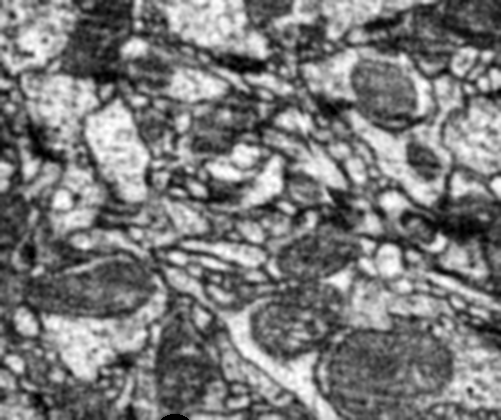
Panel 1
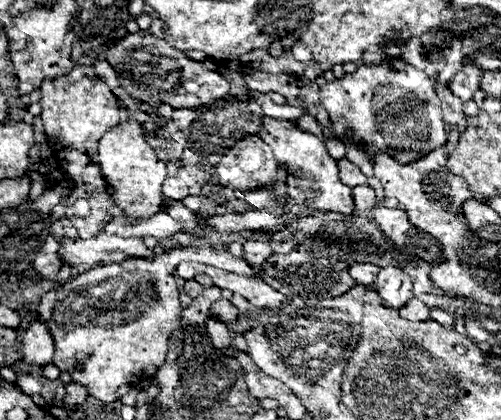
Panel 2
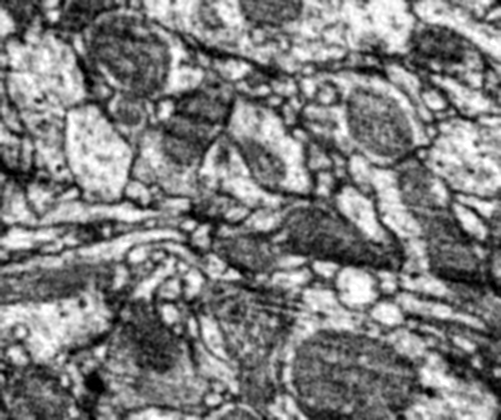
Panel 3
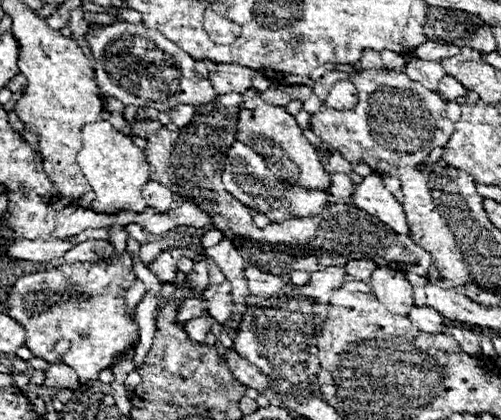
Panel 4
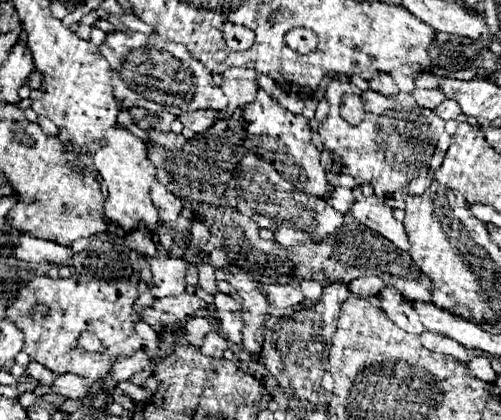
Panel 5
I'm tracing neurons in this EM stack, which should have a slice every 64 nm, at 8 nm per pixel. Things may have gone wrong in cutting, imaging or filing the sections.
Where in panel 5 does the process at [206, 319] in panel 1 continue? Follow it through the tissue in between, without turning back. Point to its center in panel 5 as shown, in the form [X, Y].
[216, 345]

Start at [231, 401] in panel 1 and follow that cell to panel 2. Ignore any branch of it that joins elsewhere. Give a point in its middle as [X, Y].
[262, 419]

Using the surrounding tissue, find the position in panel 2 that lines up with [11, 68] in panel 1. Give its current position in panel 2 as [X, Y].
[30, 80]

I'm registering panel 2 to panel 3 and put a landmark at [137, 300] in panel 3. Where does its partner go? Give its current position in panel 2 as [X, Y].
[187, 325]

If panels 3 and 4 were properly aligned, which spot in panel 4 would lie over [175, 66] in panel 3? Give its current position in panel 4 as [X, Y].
[188, 79]

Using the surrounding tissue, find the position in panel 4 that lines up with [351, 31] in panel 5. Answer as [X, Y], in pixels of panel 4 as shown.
[343, 24]

